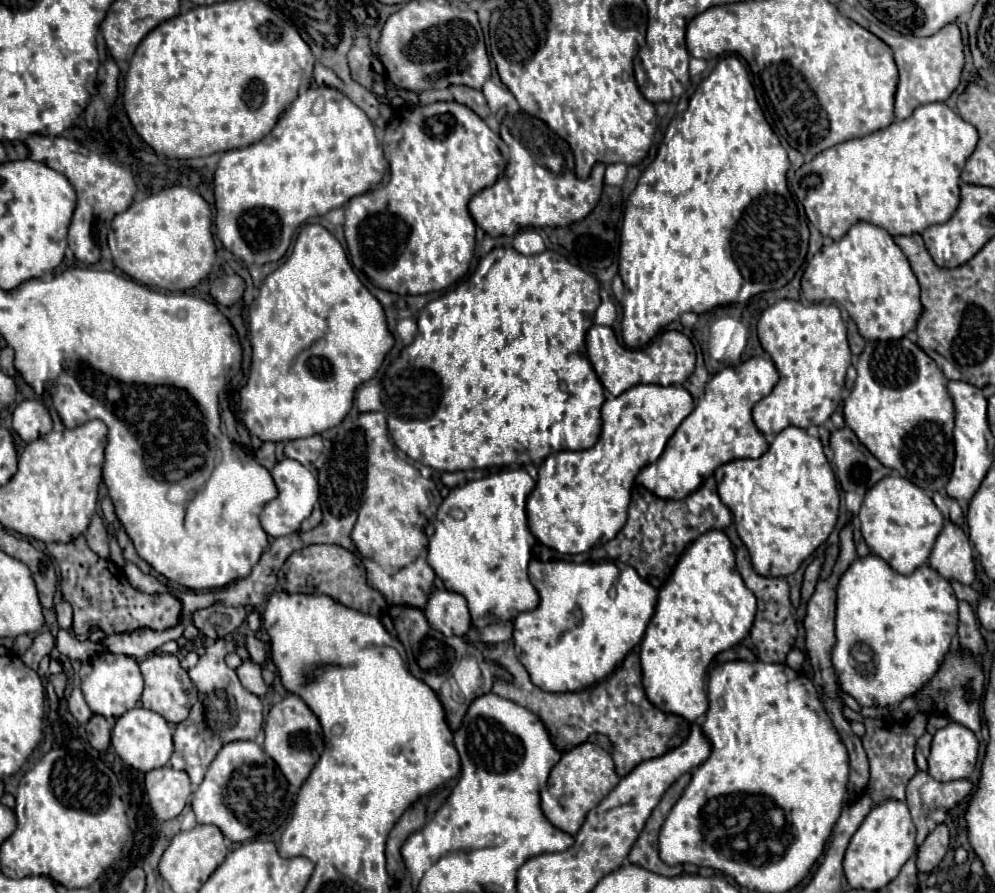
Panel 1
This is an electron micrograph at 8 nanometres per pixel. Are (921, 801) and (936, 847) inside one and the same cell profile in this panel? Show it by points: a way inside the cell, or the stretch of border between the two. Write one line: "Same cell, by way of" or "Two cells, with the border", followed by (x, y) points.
Two cells, with the border (917, 849), (925, 842), (925, 839), (929, 836), (929, 833), (931, 831), (934, 831), (937, 825), (940, 825), (941, 823), (945, 822)

